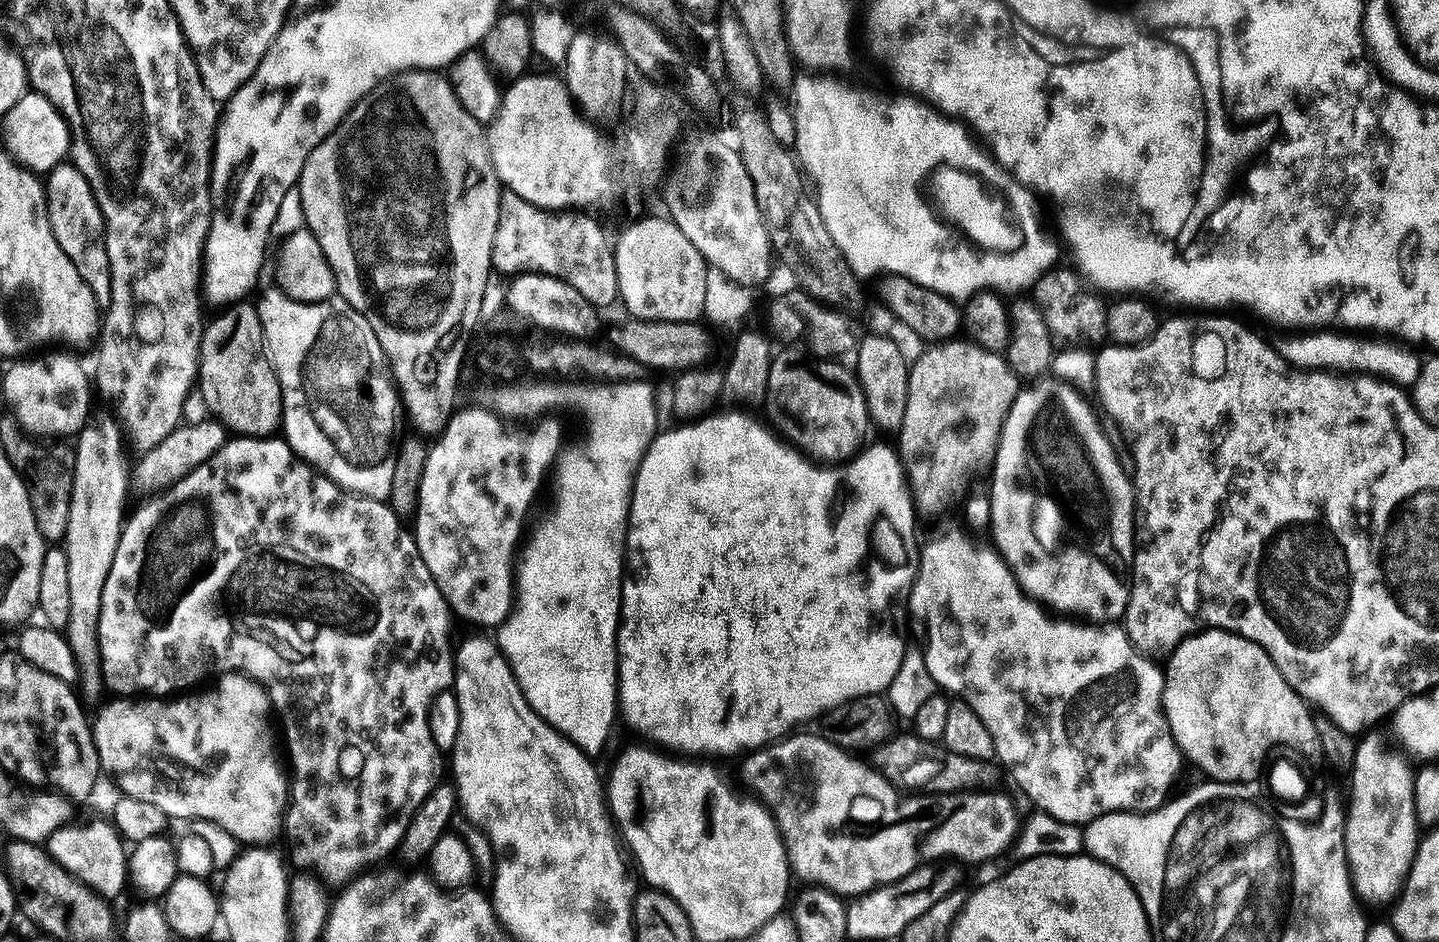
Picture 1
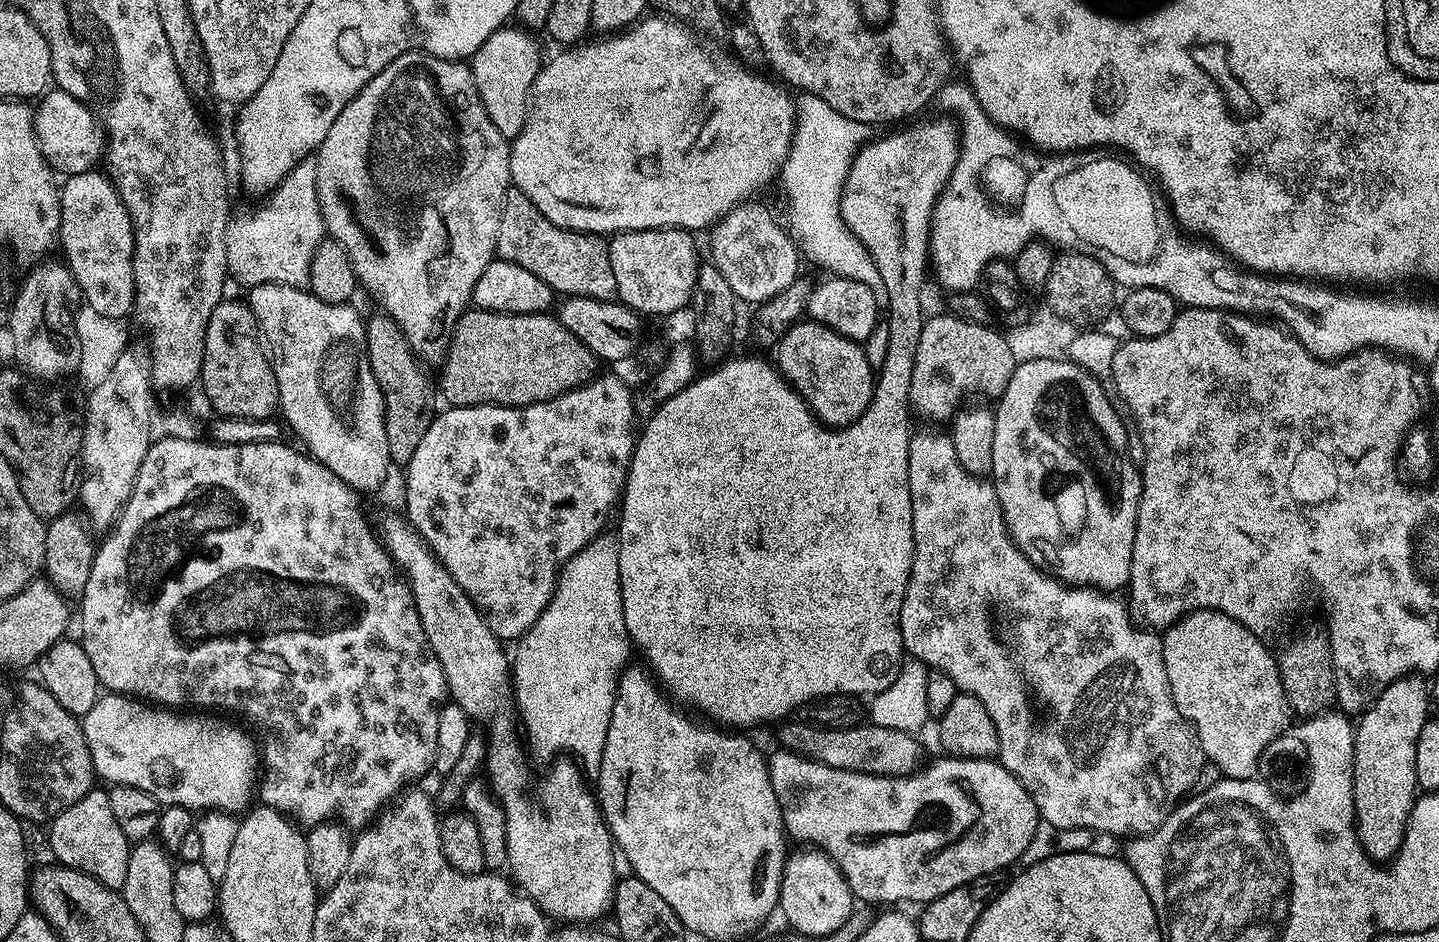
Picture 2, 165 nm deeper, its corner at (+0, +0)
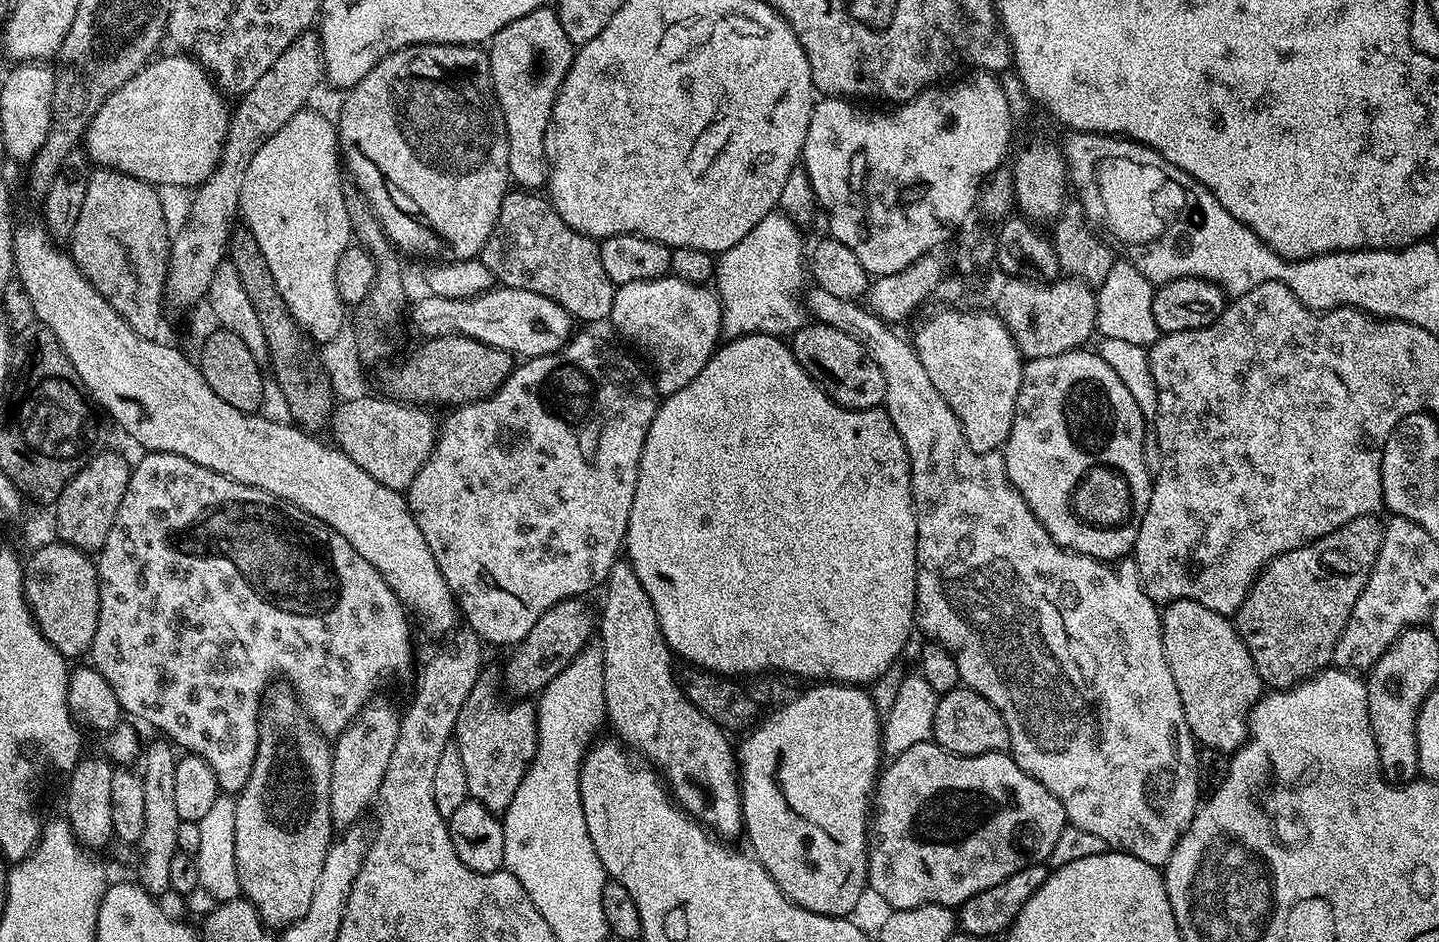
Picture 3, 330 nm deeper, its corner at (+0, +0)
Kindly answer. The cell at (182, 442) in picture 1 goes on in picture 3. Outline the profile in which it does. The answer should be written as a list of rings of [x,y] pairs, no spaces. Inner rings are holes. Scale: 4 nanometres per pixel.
[[[367,394],[358,401],[346,401],[337,403],[332,410],[330,421],[331,443],[340,451],[346,453],[350,462],[362,466],[370,478],[378,478],[382,486],[390,490],[403,493],[414,482],[418,470],[427,462],[432,447],[436,444],[438,435],[438,420],[431,416],[429,409],[424,406],[417,406],[415,403],[403,403],[397,399],[381,398]]]

